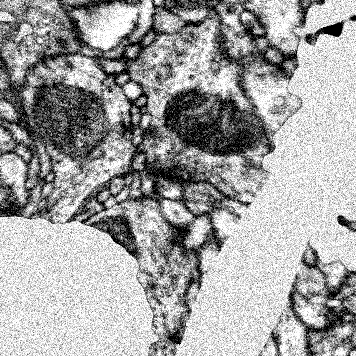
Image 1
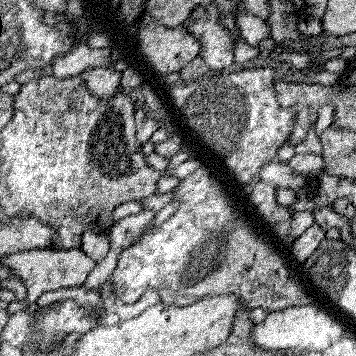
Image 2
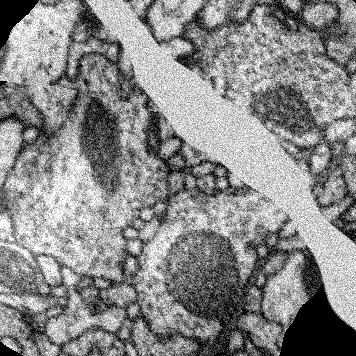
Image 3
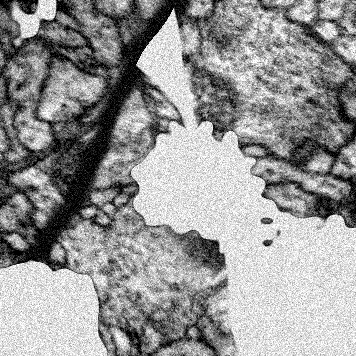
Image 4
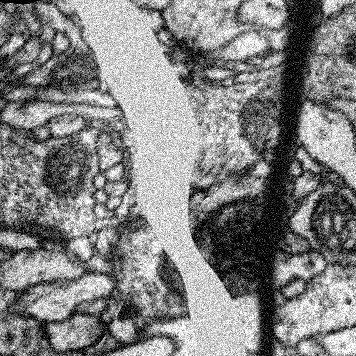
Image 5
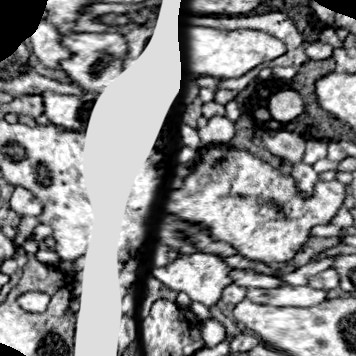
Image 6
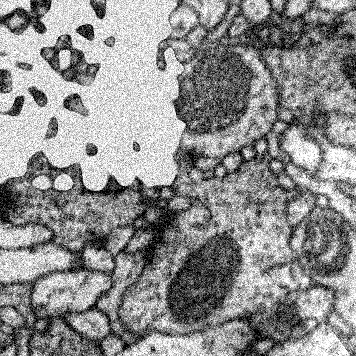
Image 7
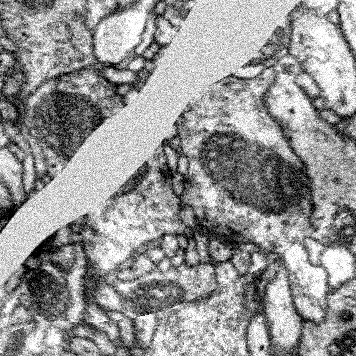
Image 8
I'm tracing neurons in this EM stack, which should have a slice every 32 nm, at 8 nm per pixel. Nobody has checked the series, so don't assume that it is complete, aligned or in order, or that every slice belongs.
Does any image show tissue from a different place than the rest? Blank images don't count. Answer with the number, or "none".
6

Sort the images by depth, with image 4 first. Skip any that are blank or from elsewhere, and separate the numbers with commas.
4, 2, 3, 7, 1, 8, 5

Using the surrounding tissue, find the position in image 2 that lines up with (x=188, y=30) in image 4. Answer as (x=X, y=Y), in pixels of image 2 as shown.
(x=99, y=77)

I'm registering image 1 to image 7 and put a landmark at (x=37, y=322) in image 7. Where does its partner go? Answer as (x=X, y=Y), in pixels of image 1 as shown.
(x=344, y=323)

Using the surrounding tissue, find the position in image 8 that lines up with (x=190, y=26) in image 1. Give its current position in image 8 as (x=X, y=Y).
(x=239, y=78)

